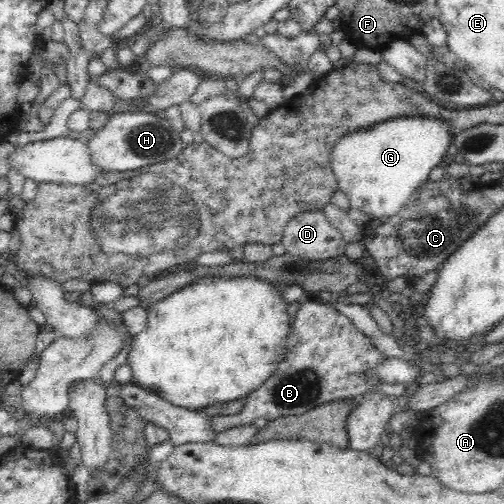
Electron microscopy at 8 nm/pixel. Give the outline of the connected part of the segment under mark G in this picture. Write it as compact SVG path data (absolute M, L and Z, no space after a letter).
M422 115L391 118L366 130L344 135L331 154L338 188L350 200L350 206L372 219L398 214L418 186L428 178L434 166L446 164L442 156L453 144L450 125Z

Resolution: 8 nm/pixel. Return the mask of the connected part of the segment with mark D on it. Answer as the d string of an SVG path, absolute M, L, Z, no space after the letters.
M310 210L300 212L290 218L283 230L280 240L284 244L288 254L296 256L304 255L310 260L326 260L342 254L346 248L347 241L342 233L326 218L323 210Z

